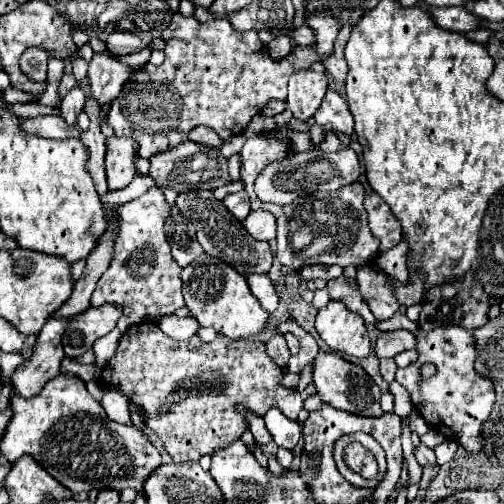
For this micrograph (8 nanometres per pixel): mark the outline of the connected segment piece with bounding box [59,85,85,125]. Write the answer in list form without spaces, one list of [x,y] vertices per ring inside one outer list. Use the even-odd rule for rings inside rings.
[[[77,85],[63,97],[59,109],[61,109],[61,113],[63,113],[61,117],[63,117],[69,125],[73,125],[77,113],[83,111],[83,101],[85,101],[85,95],[83,95],[83,91],[81,91]]]

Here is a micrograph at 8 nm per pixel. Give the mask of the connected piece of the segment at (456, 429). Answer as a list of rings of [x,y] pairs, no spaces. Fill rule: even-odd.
[[[439,327],[433,331],[419,329],[415,337],[417,337],[419,359],[409,367],[399,369],[395,381],[411,393],[417,413],[435,431],[445,435],[445,439],[459,443],[469,455],[479,453],[485,441],[481,427],[485,421],[489,421],[497,399],[495,399],[495,387],[491,387],[491,379],[475,373],[473,333],[459,327]],[[423,363],[433,363],[437,367],[437,373],[433,375],[433,379],[419,383],[419,367]]]

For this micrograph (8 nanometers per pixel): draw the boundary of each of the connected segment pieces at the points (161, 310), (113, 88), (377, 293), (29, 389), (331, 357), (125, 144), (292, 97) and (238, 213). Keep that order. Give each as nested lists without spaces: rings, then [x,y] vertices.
[[[151,187],[145,195],[117,205],[109,211],[117,223],[117,237],[113,245],[113,257],[107,271],[101,275],[91,305],[99,307],[105,303],[115,303],[123,307],[123,315],[119,317],[117,327],[121,333],[131,325],[139,325],[145,317],[163,317],[171,315],[175,309],[183,307],[183,279],[181,267],[171,255],[171,247],[165,235],[165,221],[171,217],[171,205],[165,201],[165,195],[159,187]]]
[[[101,51],[95,53],[93,59],[89,61],[89,79],[91,79],[91,93],[93,99],[97,99],[101,105],[103,103],[111,103],[123,89],[123,85],[127,81],[131,81],[131,77],[135,77],[137,69],[141,69],[141,65],[127,65],[117,61],[117,55],[113,51]]]
[[[375,264],[359,268],[356,279],[363,300],[369,303],[369,308],[378,321],[387,320],[398,311],[399,305],[393,297],[392,280]]]
[[[49,319],[37,335],[33,355],[11,375],[11,391],[21,397],[39,395],[43,385],[59,375],[65,357],[61,349],[61,333],[67,319]]]
[[[319,351],[317,353],[317,357],[313,361],[313,385],[319,393],[319,397],[337,409],[365,415],[365,417],[381,417],[383,415],[383,409],[379,403],[381,391],[379,391],[377,383],[365,373],[365,369],[361,365],[345,361],[335,351]]]
[[[109,137],[107,139],[107,183],[109,189],[123,189],[127,187],[133,177],[137,175],[135,169],[137,163],[137,145],[131,141],[131,137]]]
[[[299,69],[299,73],[293,73],[287,95],[287,107],[291,113],[301,121],[315,115],[327,91],[327,83],[327,75],[315,73],[311,69]]]
[[[239,191],[239,193],[231,193],[231,195],[227,195],[225,199],[223,199],[223,203],[225,203],[225,207],[237,217],[237,219],[245,219],[247,215],[249,215],[249,197],[247,197],[247,193],[245,191]]]

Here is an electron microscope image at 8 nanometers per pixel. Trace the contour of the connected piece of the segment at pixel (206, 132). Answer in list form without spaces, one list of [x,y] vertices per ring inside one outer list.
[[[199,125],[199,127],[191,129],[189,139],[195,141],[195,143],[201,143],[201,145],[211,145],[215,149],[219,149],[223,145],[223,141],[219,139],[219,135],[213,129],[207,129],[207,125]]]

